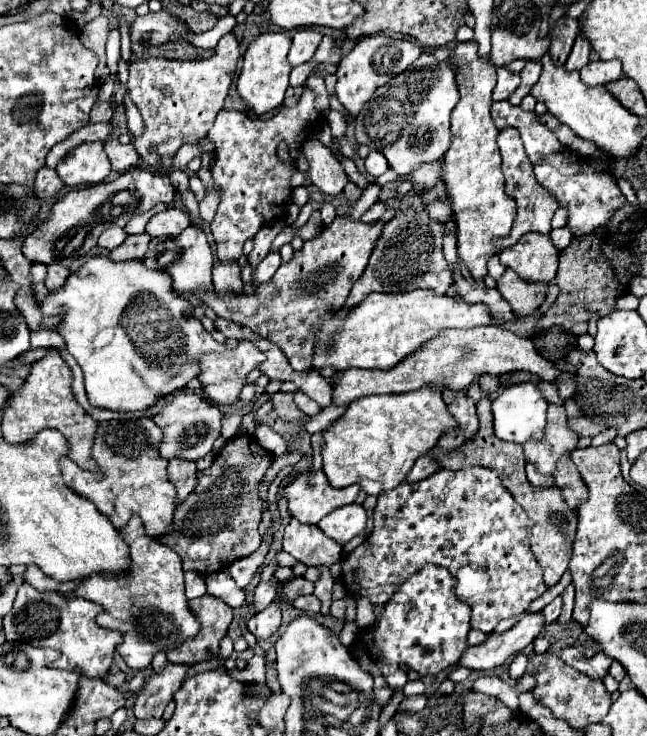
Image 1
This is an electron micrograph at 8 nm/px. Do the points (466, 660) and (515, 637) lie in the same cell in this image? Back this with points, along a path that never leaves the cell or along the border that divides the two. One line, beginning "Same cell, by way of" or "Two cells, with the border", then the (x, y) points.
Same cell, by way of (489, 659)

